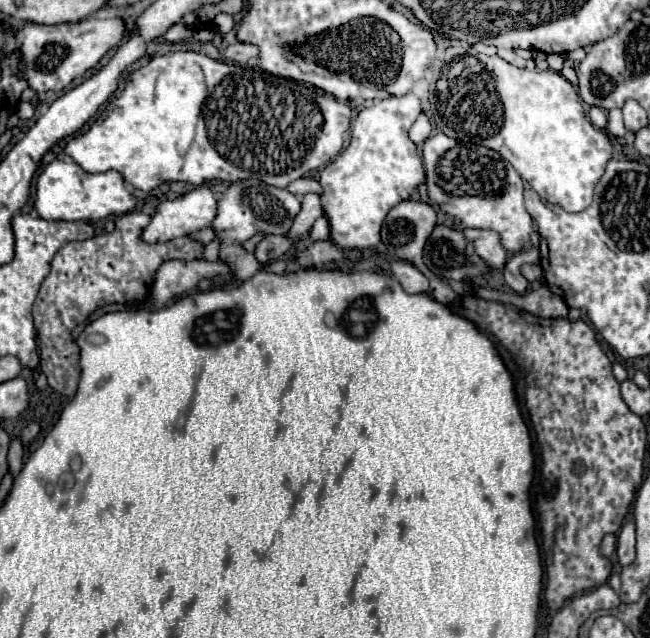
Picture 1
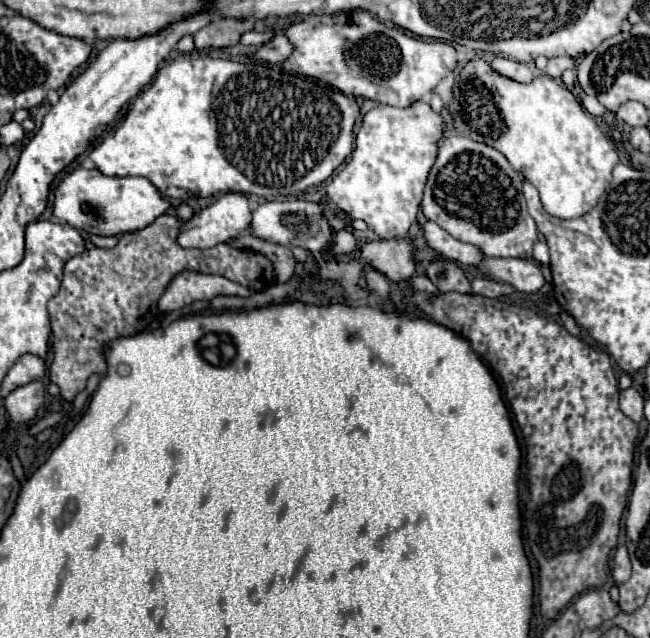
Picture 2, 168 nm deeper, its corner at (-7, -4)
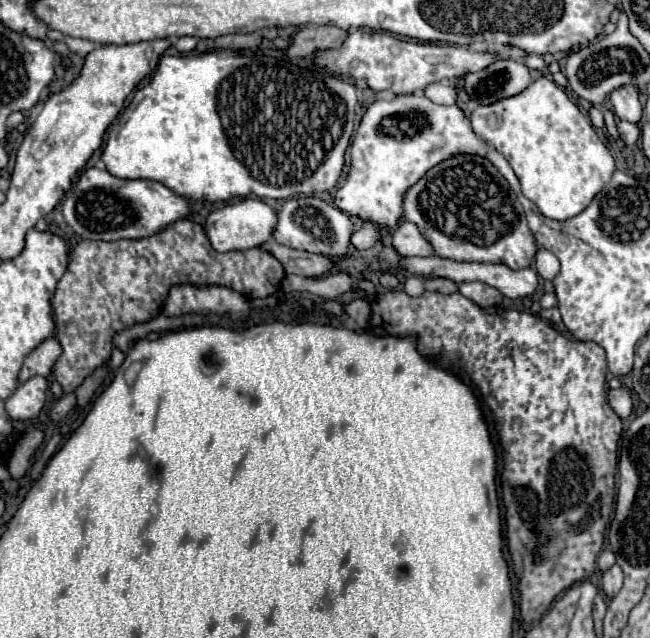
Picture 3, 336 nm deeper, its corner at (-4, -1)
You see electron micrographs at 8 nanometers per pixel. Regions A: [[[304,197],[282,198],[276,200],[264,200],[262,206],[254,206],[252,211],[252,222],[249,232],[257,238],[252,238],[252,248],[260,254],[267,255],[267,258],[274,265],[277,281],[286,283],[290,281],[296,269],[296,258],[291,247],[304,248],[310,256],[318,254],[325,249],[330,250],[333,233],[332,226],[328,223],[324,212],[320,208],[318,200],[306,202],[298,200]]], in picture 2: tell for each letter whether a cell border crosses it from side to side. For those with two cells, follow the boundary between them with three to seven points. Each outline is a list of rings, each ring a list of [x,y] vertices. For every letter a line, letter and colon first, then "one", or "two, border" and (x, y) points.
A: two, border (257, 238), (260, 237), (290, 247)

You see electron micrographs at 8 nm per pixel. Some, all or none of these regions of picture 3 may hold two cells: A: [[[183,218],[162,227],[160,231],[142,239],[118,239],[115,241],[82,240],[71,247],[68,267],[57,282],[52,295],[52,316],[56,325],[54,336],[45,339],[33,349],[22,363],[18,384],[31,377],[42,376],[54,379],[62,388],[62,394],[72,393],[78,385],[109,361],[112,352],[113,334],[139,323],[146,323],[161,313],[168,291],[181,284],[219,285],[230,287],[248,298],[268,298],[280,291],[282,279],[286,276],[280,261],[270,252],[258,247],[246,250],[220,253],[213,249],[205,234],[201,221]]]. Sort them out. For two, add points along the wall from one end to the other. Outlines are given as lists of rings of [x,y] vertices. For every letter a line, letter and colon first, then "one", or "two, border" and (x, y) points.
A: two, border (53, 336), (58, 340), (61, 351), (53, 363), (51, 376)

